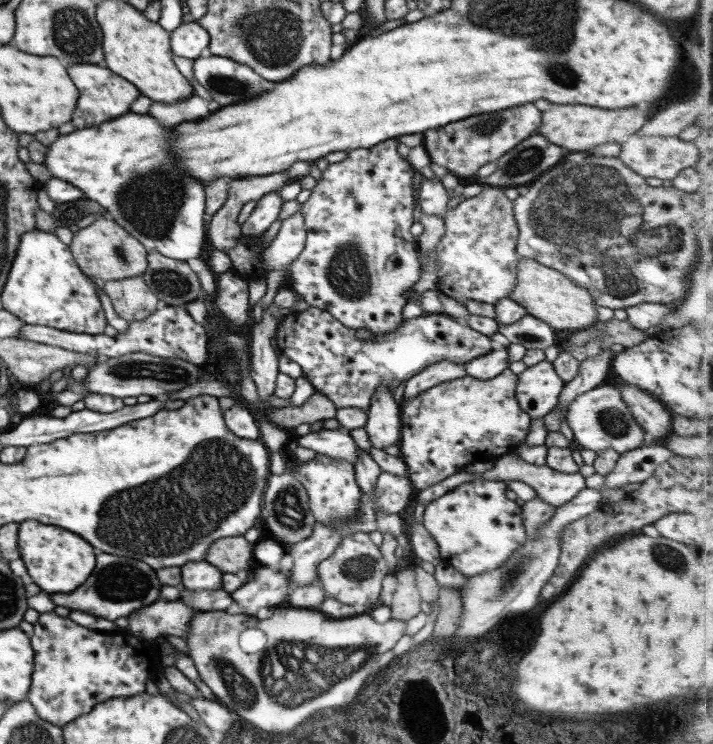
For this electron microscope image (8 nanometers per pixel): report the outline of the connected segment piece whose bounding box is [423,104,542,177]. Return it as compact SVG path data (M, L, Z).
M524 104L496 114L480 114L424 132L423 147L430 157L431 164L439 164L450 173L468 177L476 174L486 163L497 161L522 140L526 140L534 130L540 128L540 120L542 112L534 104Z

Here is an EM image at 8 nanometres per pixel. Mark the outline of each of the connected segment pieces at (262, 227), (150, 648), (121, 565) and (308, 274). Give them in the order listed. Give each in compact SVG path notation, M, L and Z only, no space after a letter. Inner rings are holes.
M278 191L265 194L254 207L250 216L241 224L241 232L247 237L262 236L272 222L279 218L285 200Z
M44 612L34 624L32 634L34 648L34 668L27 699L34 705L37 715L42 720L64 727L79 716L88 714L97 704L110 699L122 699L141 695L146 688L146 681L164 673L162 654L156 648L155 640L147 642L143 638L132 636L124 630L110 632L95 631L94 629L78 626L70 618L60 618L54 612Z
M103 552L98 556L96 568L90 578L76 590L74 594L52 594L50 598L58 606L66 606L72 610L82 610L94 616L102 616L106 620L128 617L132 612L148 608L159 597L162 584L156 577L156 571L148 564L132 557L116 556Z
M394 139L386 140L385 142L376 144L370 149L356 149L348 151L348 155L341 162L336 162L328 165L328 168L322 172L322 176L317 180L317 185L311 190L312 193L308 200L301 207L301 213L304 217L305 227L307 228L307 241L298 258L291 262L290 265L290 286L291 289L298 293L304 302L312 307L321 308L328 311L336 320L345 324L348 328L360 330L366 328L374 335L388 334L396 330L404 318L402 317L402 307L409 302L409 292L413 290L414 285L418 283L421 274L421 260L417 251L417 243L415 236L411 233L411 226L414 222L414 188L412 180L414 180L415 169L401 156L396 149L398 142ZM396 254L396 265L386 266L388 258Z

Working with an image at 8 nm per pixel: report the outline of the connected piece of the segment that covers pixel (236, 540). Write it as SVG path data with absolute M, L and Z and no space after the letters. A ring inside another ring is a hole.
M243 536L230 538L230 540L216 540L210 546L206 560L222 572L236 574L238 570L251 571L254 566L250 564L255 564L252 549L253 544Z

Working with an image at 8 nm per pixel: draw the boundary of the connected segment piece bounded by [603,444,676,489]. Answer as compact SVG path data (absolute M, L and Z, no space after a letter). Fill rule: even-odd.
M662 444L633 448L623 452L616 461L615 468L606 476L604 488L620 489L632 483L644 483L653 476L660 463L673 457L671 450Z

